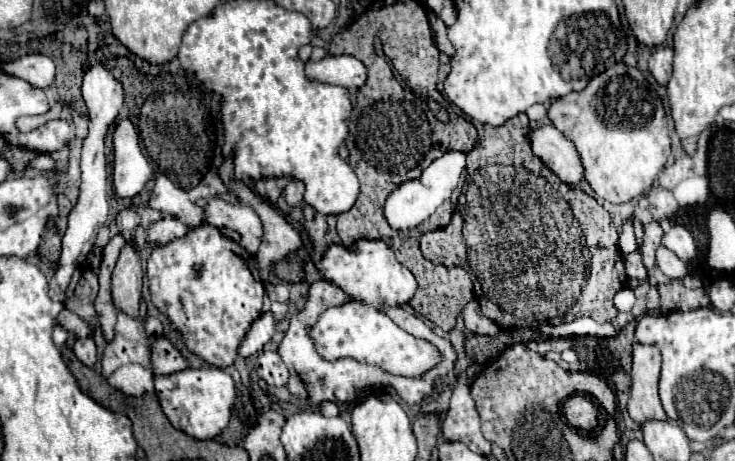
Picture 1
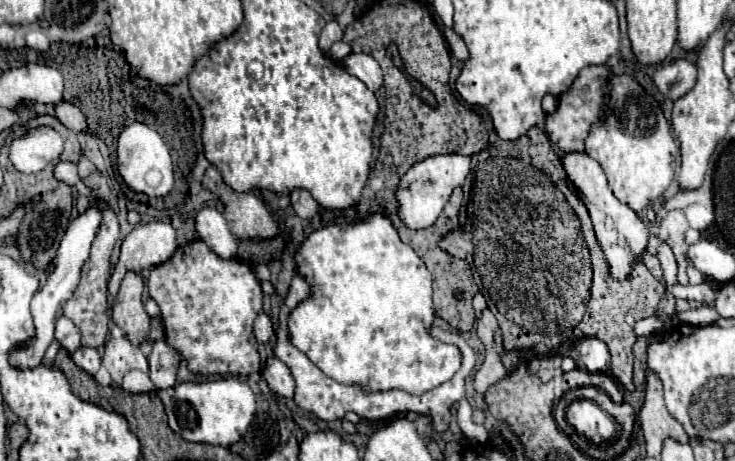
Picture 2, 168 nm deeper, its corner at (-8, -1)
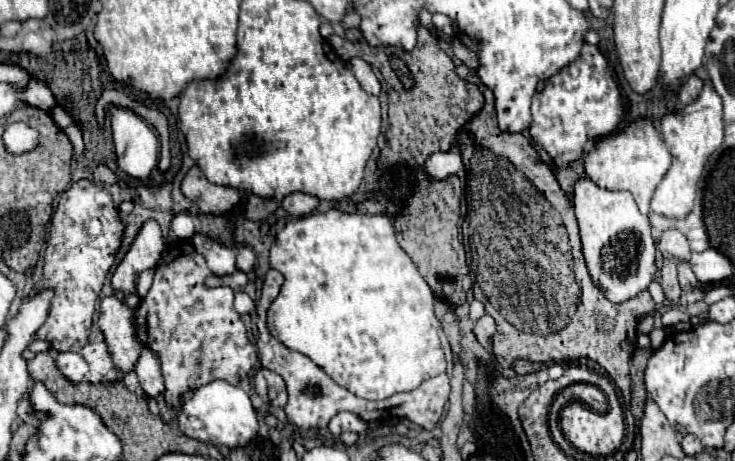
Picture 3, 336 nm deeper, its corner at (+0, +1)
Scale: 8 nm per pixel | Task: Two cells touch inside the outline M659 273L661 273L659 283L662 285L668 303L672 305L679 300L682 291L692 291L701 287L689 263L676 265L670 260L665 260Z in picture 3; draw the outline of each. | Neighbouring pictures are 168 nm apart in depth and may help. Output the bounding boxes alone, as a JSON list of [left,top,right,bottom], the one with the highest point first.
[[659,260,683,304],[677,262,701,291]]

